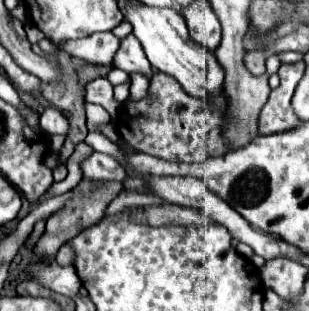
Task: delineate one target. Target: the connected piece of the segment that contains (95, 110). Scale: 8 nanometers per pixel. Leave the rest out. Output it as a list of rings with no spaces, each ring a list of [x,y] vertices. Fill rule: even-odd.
[[[86,103],[86,119],[88,119],[88,127],[90,127],[92,131],[96,131],[98,125],[110,121],[110,115],[106,113],[106,109],[104,109],[102,105]]]

